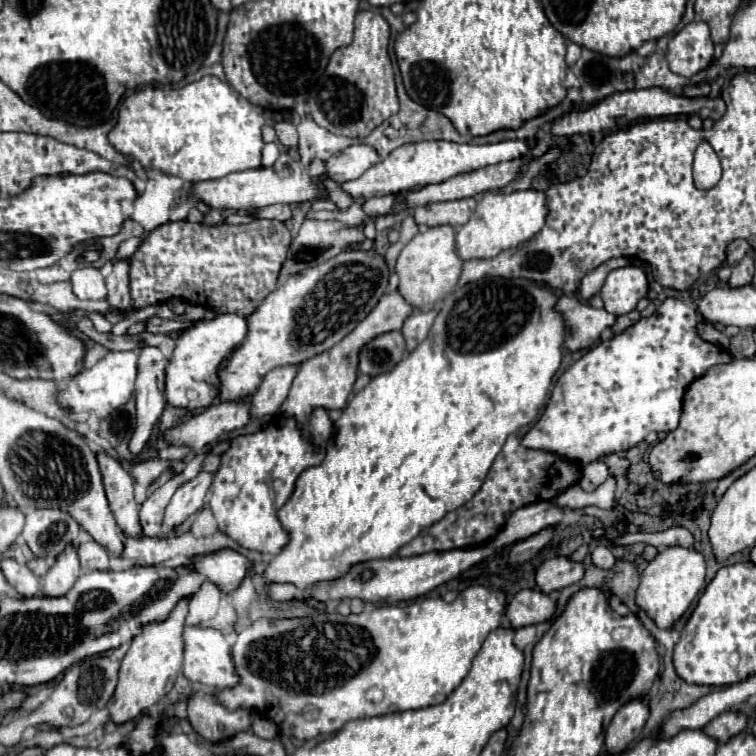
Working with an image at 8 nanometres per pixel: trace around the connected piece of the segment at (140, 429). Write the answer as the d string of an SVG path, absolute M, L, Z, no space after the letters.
M142 346L138 354L136 376L136 432L130 440L130 452L138 456L152 434L154 424L162 416L164 400L164 368L168 360L156 346Z

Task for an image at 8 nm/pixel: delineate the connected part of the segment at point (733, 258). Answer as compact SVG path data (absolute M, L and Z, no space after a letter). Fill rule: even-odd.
M734 240L728 244L726 248L726 262L730 266L734 266L736 262L740 262L744 258L744 254L750 250L750 244L746 240Z

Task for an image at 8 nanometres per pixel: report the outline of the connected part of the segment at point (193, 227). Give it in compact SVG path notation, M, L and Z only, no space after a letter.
M186 220L162 224L148 234L148 238L132 256L130 262L132 306L144 308L150 304L166 302L168 298L176 296L196 306L204 308L208 306L218 314L236 312L238 316L246 318L260 306L260 302L272 290L276 290L278 276L286 260L290 242L292 242L290 230L286 228L284 222L278 220L252 220L250 224L238 224L238 226L228 226L228 224L206 226L206 224L190 224Z

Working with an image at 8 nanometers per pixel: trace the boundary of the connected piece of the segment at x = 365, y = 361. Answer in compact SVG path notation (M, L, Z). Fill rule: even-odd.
M386 332L362 346L358 354L358 372L376 376L392 370L404 356L406 342L400 332Z

